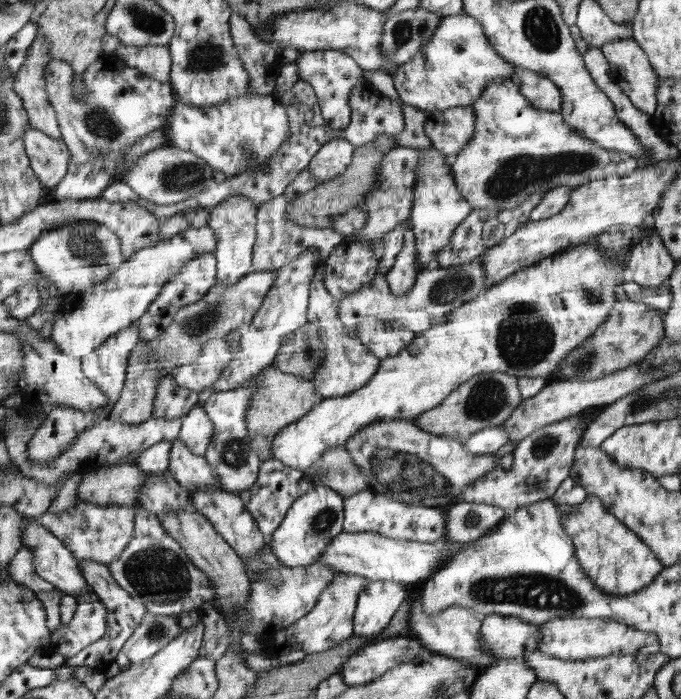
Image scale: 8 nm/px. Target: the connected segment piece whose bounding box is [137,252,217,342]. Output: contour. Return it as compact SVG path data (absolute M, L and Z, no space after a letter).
M210 254L195 256L191 262L183 266L182 271L170 282L166 283L158 293L157 298L150 305L145 315L137 321L140 328L140 339L150 342L162 335L166 327L172 323L172 317L176 315L186 305L194 304L202 299L216 283L217 257Z

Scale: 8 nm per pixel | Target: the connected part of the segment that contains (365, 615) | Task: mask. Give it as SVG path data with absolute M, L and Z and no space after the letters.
M370 581L357 600L353 616L353 632L370 644L392 622L398 607L404 602L408 588L392 581Z

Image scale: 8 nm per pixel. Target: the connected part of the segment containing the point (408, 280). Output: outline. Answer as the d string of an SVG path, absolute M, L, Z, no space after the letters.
M408 229L405 232L405 239L402 248L395 256L394 264L387 270L385 279L388 281L392 296L404 296L408 294L417 280L417 253L415 236L413 231Z

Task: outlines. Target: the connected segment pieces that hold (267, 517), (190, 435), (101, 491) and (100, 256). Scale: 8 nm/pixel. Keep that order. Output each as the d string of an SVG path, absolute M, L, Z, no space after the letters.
M270 458L263 462L257 482L238 495L244 501L245 508L253 513L257 527L266 536L266 541L270 541L271 534L278 528L292 503L310 488L312 484L303 471L290 468L283 462Z
M194 407L182 421L179 438L196 456L206 455L206 449L213 440L215 424L209 419L205 408Z
M133 464L109 465L98 470L82 473L83 479L77 497L80 503L108 506L138 506L143 482L147 474Z
M72 220L62 226L52 228L30 245L29 251L33 256L41 274L55 282L60 294L75 295L88 291L89 288L97 286L113 274L118 266L122 264L123 252L120 252L116 238L98 240L94 236L94 228L98 223L90 220Z

